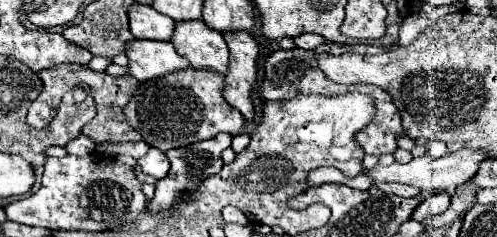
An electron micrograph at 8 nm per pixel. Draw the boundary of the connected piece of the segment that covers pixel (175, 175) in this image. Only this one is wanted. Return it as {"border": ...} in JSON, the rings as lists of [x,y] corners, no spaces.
{"border":[[[222,133],[222,135],[216,135],[214,139],[206,139],[206,141],[198,141],[194,145],[188,145],[188,147],[182,147],[182,149],[172,149],[166,153],[166,157],[170,159],[170,171],[164,179],[160,179],[156,183],[156,195],[154,199],[150,201],[150,211],[160,211],[160,209],[168,209],[172,207],[174,199],[180,197],[182,191],[192,191],[198,187],[198,183],[204,181],[204,177],[210,177],[210,175],[216,175],[220,173],[224,161],[220,157],[220,153],[230,147],[230,135],[228,133]]]}

